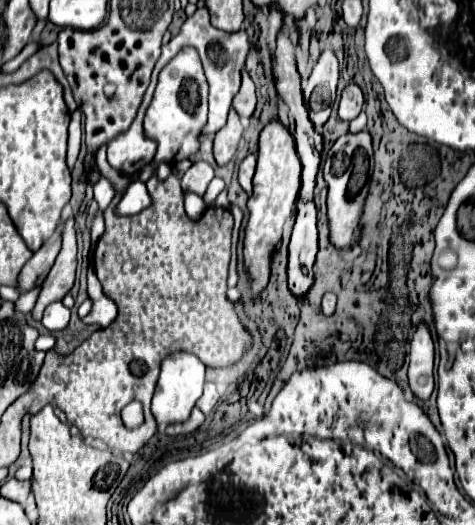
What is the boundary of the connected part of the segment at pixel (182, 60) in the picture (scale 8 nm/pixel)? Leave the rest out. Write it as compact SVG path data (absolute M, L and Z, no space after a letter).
M184 49L162 69L152 105L148 107L148 113L144 117L144 135L152 139L158 147L154 159L140 169L138 179L146 183L156 173L156 167L160 163L174 165L178 161L192 159L200 151L200 137L206 125L206 115L208 115L208 83L202 65L194 49Z

